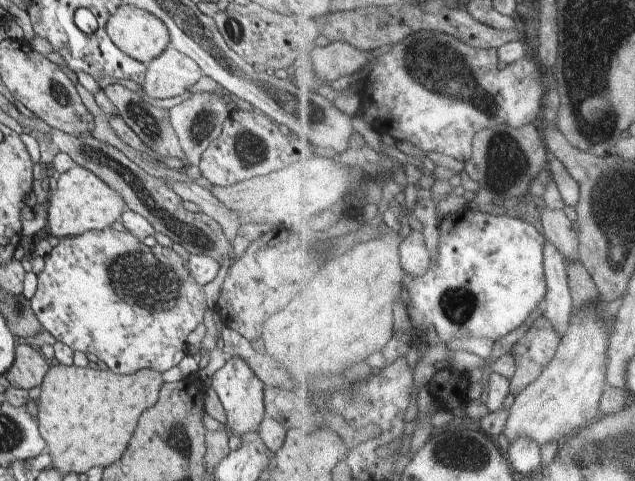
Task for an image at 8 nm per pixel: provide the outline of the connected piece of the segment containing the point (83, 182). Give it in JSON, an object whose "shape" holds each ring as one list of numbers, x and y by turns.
{"shape":[[76,165,62,173,56,181,56,189,50,190,48,197,48,224,46,229,50,236,64,238,80,236,91,230,111,228,114,222,120,221,126,210,122,197,88,169]]}

